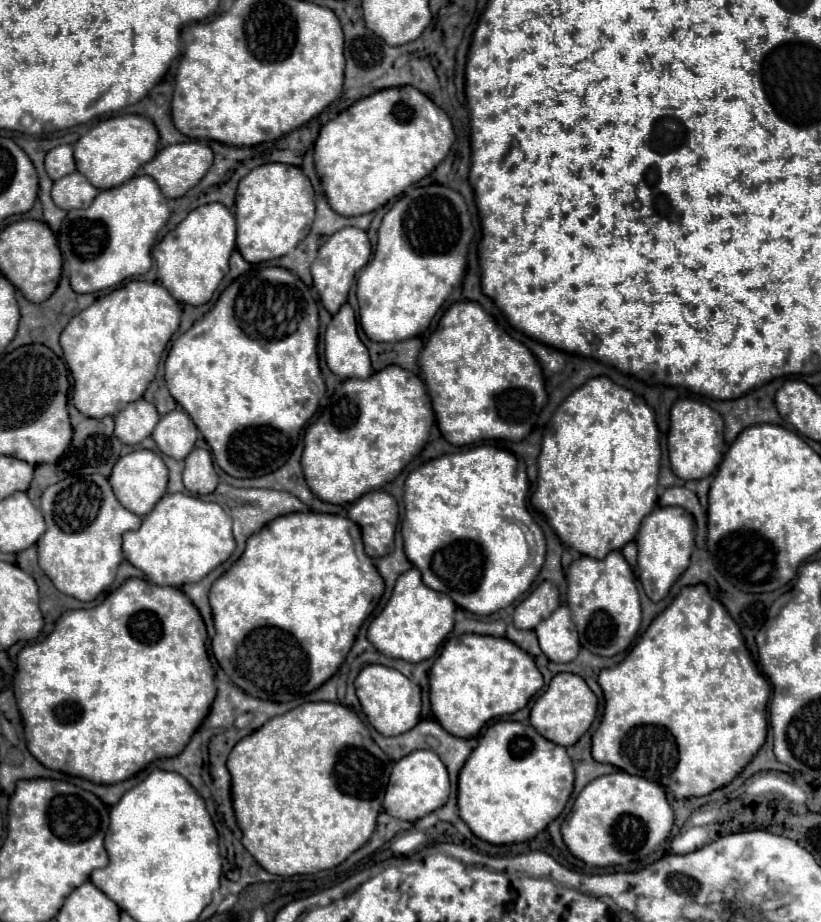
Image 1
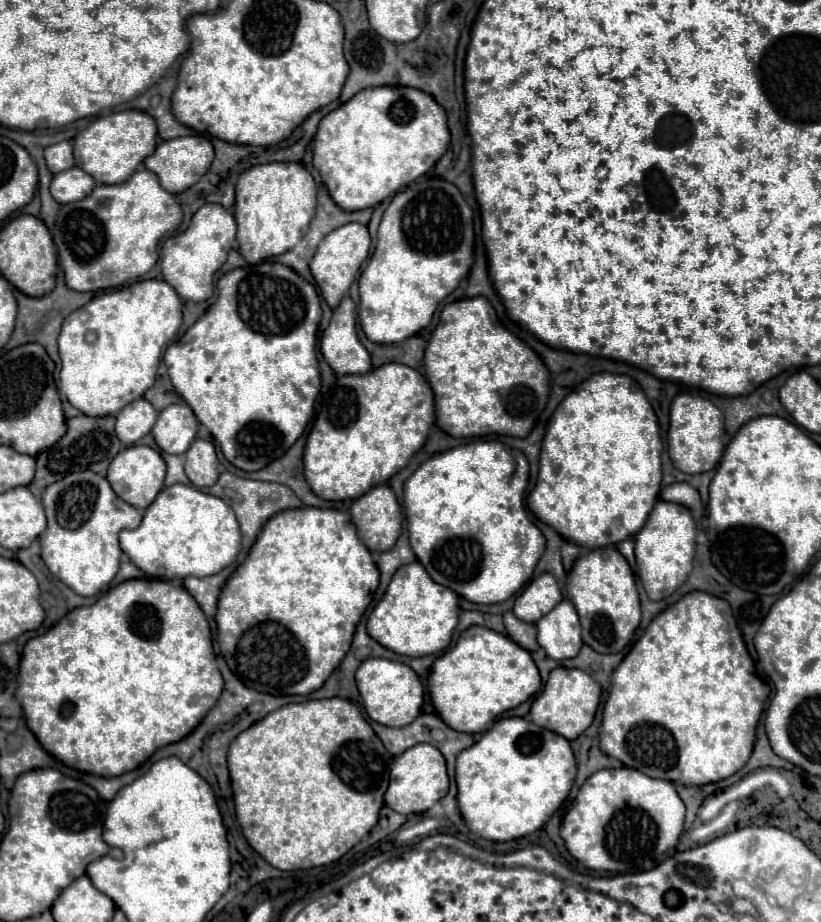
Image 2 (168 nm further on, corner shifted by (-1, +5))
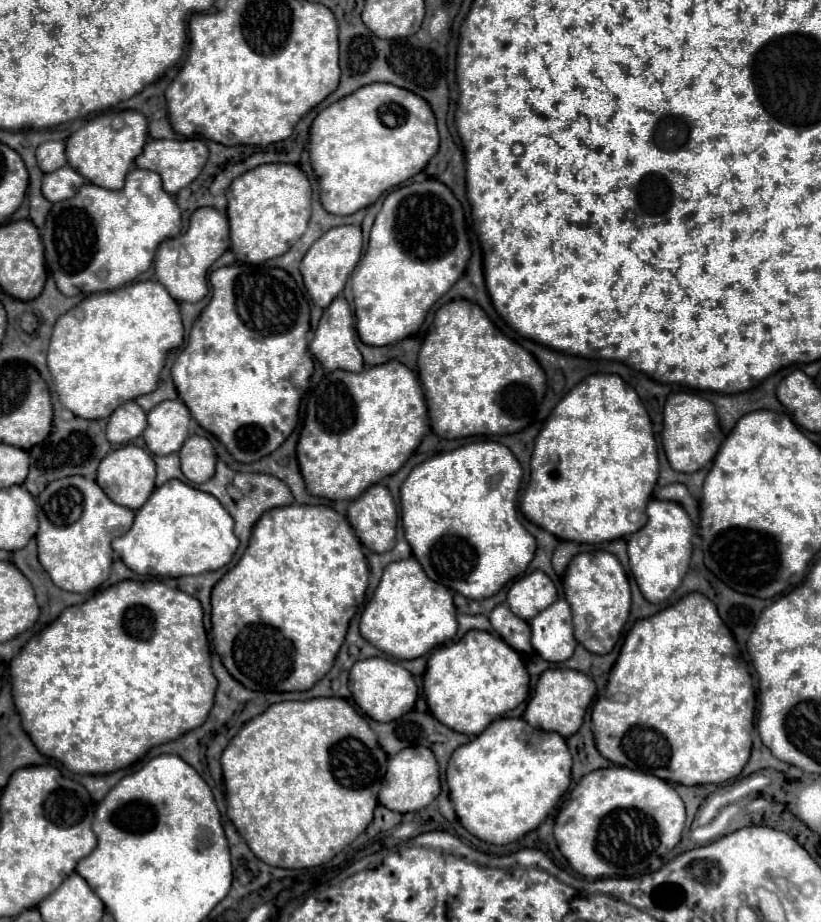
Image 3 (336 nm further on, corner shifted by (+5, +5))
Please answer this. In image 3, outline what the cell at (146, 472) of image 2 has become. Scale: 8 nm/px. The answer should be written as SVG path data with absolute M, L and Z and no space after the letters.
M137 445L117 447L105 455L103 463L99 463L97 485L105 491L105 495L113 503L137 511L155 489L155 461L151 459L151 455L145 449L141 449Z

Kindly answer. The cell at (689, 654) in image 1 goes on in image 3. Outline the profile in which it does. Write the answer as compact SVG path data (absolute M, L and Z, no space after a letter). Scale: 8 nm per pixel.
M689 593L683 599L679 599L675 605L671 605L671 607L667 607L651 617L635 621L635 625L625 635L617 663L611 669L605 697L595 703L591 719L593 719L593 733L595 733L595 743L597 743L599 753L617 765L623 765L623 767L629 767L629 769L635 769L641 773L649 773L649 775L655 775L659 779L681 783L681 785L723 783L727 779L737 777L743 771L743 767L751 755L751 745L753 745L751 733L753 733L753 719L755 719L755 691L753 691L753 681L751 681L751 675L747 671L747 665L741 659L741 653L737 649L737 643L735 643L731 631L727 631L725 623L721 621L715 603L709 601L701 593Z

